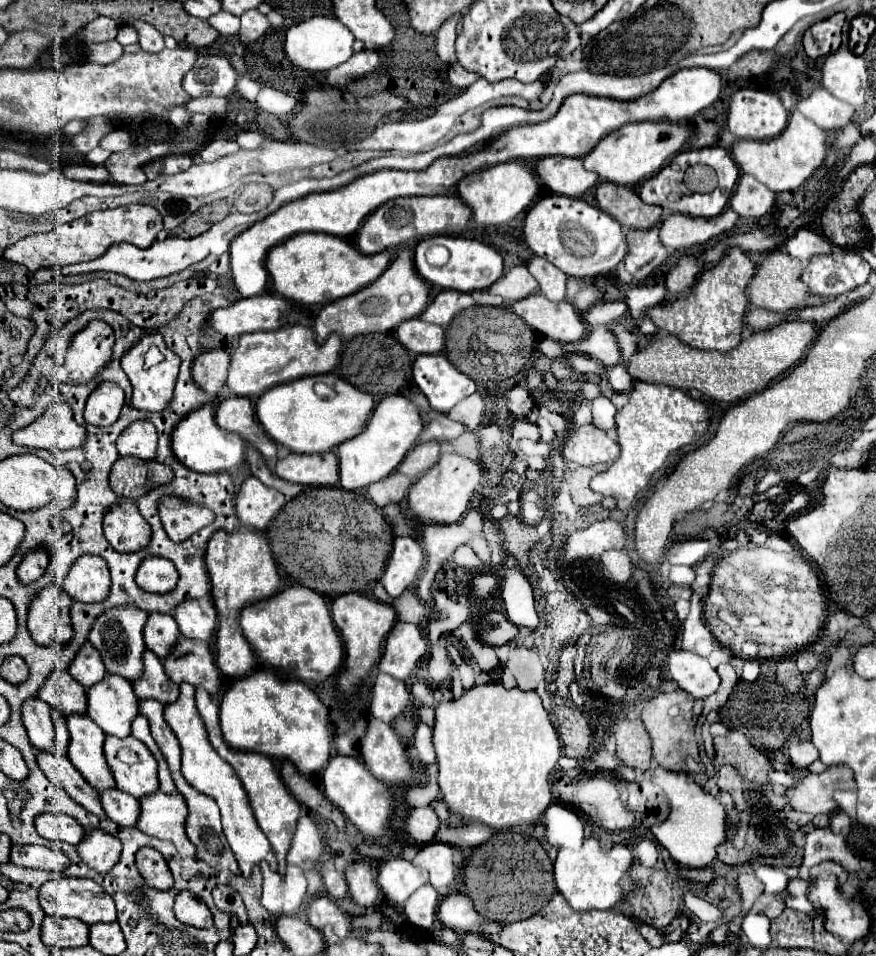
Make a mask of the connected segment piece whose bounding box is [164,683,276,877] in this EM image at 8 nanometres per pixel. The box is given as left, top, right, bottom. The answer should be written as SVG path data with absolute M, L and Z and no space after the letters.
M180 683L180 695L174 703L166 705L164 719L172 727L182 747L182 775L192 787L210 795L218 803L222 815L222 831L236 855L242 875L250 877L252 867L258 865L260 861L268 861L270 869L276 871L276 855L266 835L258 831L258 825L254 823L254 815L250 815L250 807L246 807L246 793L242 791L242 783L234 779L234 771L230 771L230 765L222 763L220 755L210 747L210 741L206 739L206 729L202 727L202 719L196 711L198 709L194 707L194 687L188 683Z

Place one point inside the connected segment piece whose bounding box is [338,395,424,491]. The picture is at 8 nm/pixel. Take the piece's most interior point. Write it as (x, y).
(395, 426)

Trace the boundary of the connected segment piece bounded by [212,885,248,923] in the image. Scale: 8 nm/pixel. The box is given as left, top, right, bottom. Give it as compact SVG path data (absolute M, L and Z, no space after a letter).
M216 885L216 889L212 891L214 895L214 903L226 911L226 913L234 913L240 923L248 923L248 917L246 917L246 909L244 909L244 903L242 903L242 897L236 889L232 889L230 885Z

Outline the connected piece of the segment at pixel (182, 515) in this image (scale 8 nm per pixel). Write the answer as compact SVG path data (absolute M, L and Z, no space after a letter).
M162 495L158 499L158 515L164 531L172 541L184 541L202 527L210 525L216 515L202 503L192 503L178 495Z

